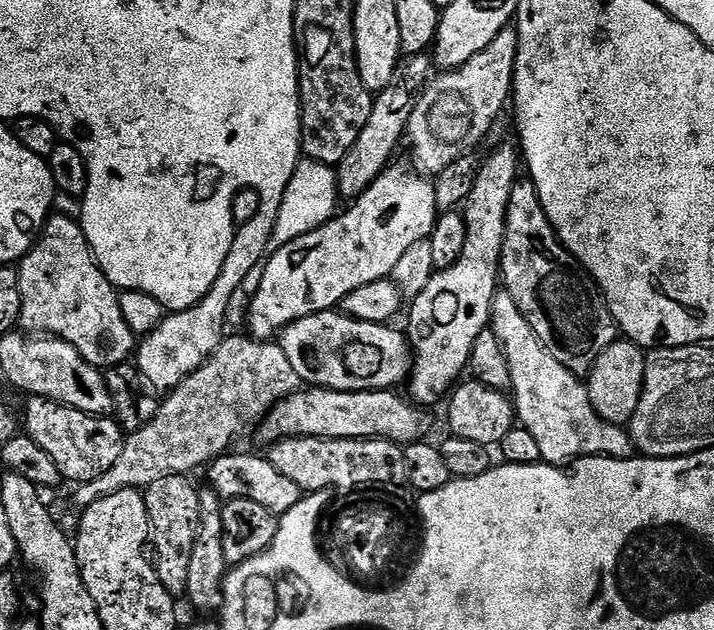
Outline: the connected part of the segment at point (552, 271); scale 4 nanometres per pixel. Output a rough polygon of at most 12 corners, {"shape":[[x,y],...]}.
{"shape":[[530,178],[510,190],[500,279],[546,350],[587,377],[612,309]]}

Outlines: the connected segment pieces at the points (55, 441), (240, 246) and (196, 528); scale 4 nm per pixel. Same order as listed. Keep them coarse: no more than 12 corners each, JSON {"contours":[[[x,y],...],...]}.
{"contours":[[[33,396],[26,435],[65,481],[89,484],[122,458],[126,433]],[[279,198],[237,227],[193,308],[165,315],[134,363],[161,394],[205,364],[250,270],[269,255]],[[187,475],[143,489],[156,573],[188,591],[201,489]]]}

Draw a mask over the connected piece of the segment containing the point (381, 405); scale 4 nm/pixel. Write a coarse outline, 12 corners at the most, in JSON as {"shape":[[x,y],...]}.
{"shape":[[305,387],[260,421],[292,436],[428,440],[427,407],[396,390]]}

